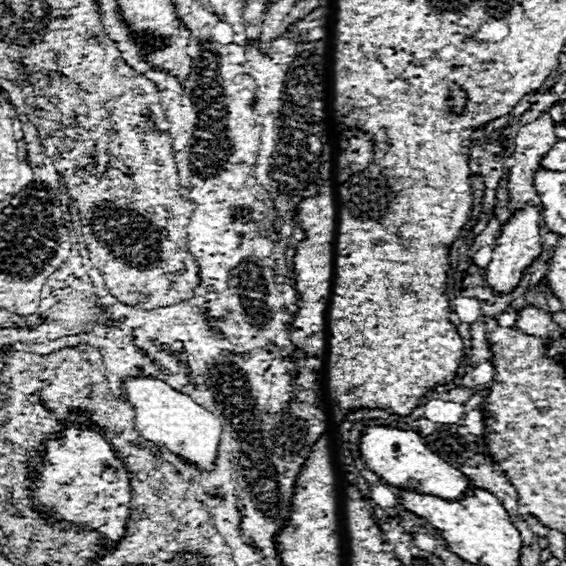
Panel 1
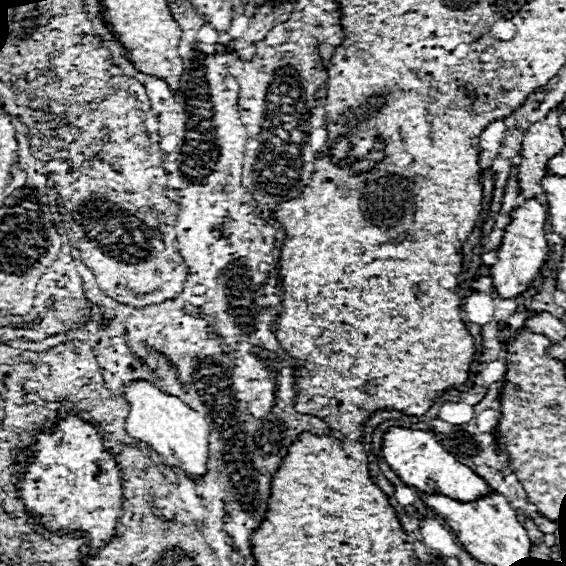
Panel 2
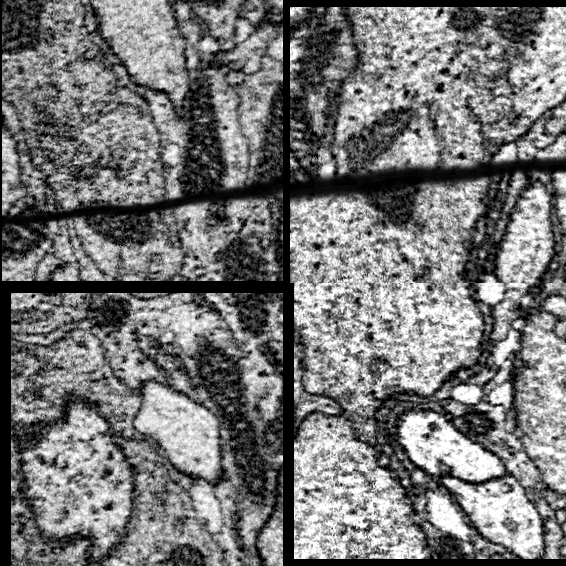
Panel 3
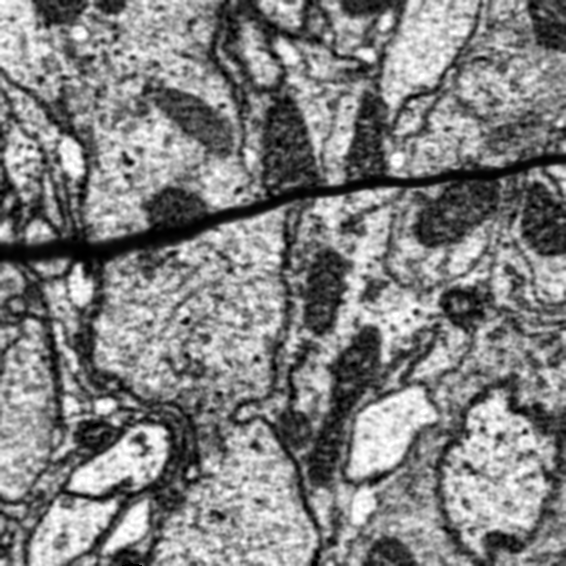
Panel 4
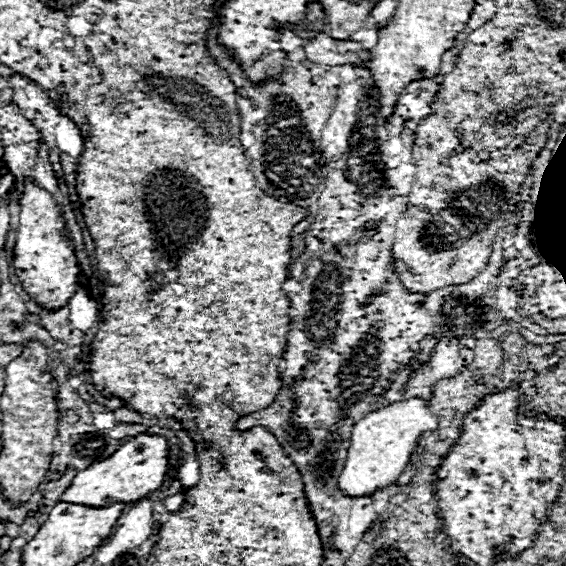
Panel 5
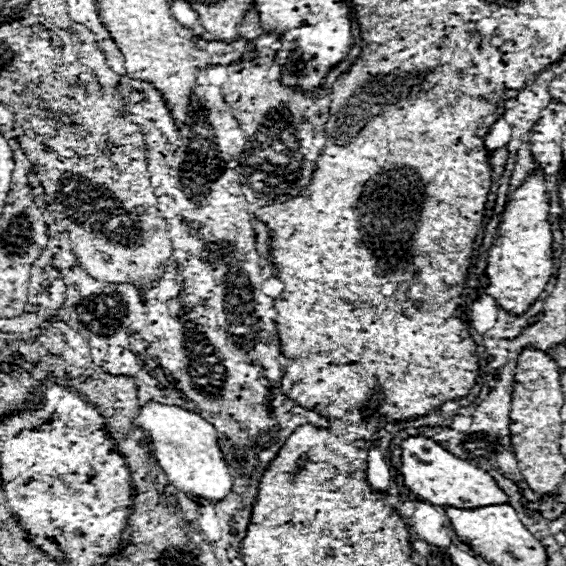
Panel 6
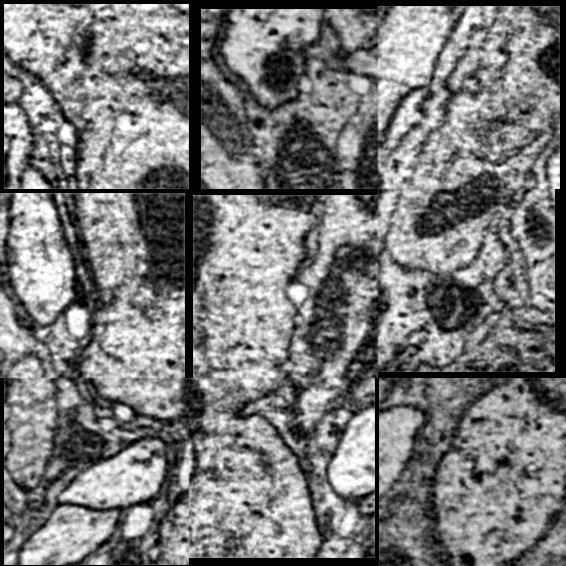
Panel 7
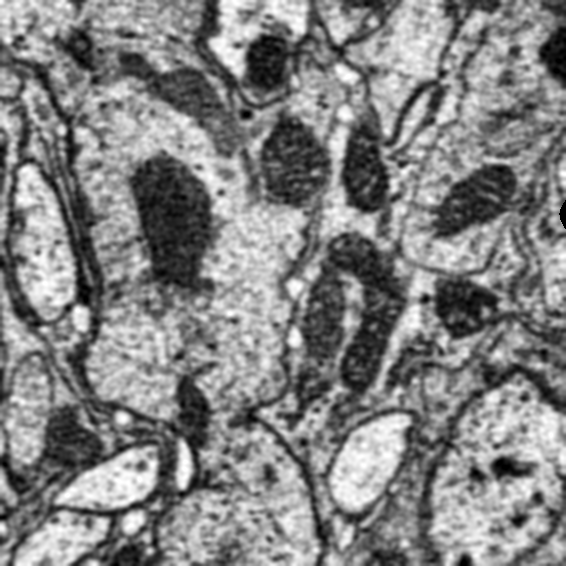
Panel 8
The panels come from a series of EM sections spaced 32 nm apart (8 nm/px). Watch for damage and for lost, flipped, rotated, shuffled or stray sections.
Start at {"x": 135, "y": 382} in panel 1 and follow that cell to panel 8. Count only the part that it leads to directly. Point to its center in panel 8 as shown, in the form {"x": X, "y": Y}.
{"x": 368, "y": 459}

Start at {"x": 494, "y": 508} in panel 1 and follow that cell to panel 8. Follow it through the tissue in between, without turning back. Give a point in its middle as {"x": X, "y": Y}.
{"x": 44, "y": 557}

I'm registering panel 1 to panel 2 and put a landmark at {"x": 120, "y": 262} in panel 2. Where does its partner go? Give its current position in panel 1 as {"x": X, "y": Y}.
{"x": 128, "y": 261}

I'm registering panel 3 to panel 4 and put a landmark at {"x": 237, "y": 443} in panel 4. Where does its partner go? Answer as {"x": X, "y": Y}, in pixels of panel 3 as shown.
{"x": 337, "y": 433}

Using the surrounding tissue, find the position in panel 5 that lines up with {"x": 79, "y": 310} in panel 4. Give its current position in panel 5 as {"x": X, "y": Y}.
{"x": 81, "y": 330}

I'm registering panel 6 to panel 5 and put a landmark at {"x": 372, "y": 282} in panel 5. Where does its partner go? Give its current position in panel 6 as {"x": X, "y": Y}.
{"x": 193, "y": 282}

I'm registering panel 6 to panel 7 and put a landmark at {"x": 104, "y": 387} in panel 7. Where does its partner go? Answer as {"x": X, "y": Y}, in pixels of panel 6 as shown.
{"x": 464, "y": 388}

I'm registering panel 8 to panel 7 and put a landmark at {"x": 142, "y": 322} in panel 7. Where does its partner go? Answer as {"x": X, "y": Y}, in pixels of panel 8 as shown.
{"x": 146, "y": 318}

